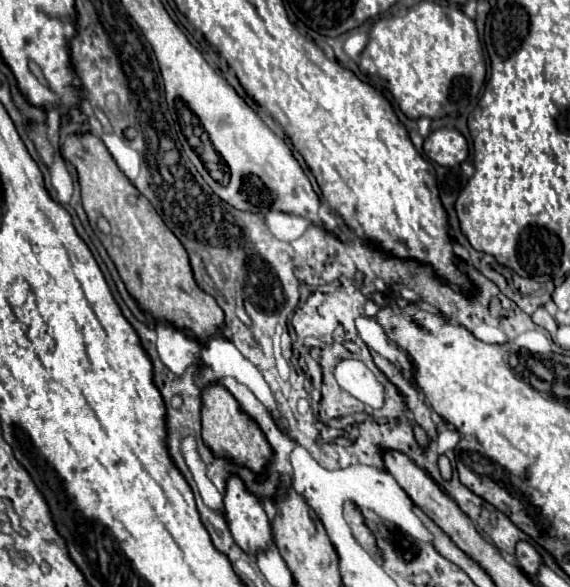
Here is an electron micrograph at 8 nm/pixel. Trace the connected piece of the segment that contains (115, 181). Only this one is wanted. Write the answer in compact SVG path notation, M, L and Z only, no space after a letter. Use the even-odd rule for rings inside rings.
M93 132L69 134L63 140L63 160L77 170L81 202L89 216L89 224L115 262L121 280L137 304L157 320L187 328L201 340L211 338L215 330L223 326L223 310L217 306L213 296L197 286L183 244L163 224L149 200L139 194L139 190L119 170L101 138L97 138ZM129 194L137 194L137 204L129 204ZM99 212L111 224L109 234L103 234L97 228Z

